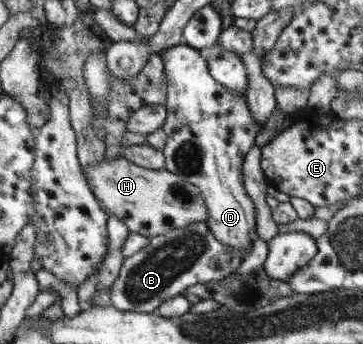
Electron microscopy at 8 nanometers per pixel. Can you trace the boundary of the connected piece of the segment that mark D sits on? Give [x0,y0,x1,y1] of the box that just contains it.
[159,43,260,256]

